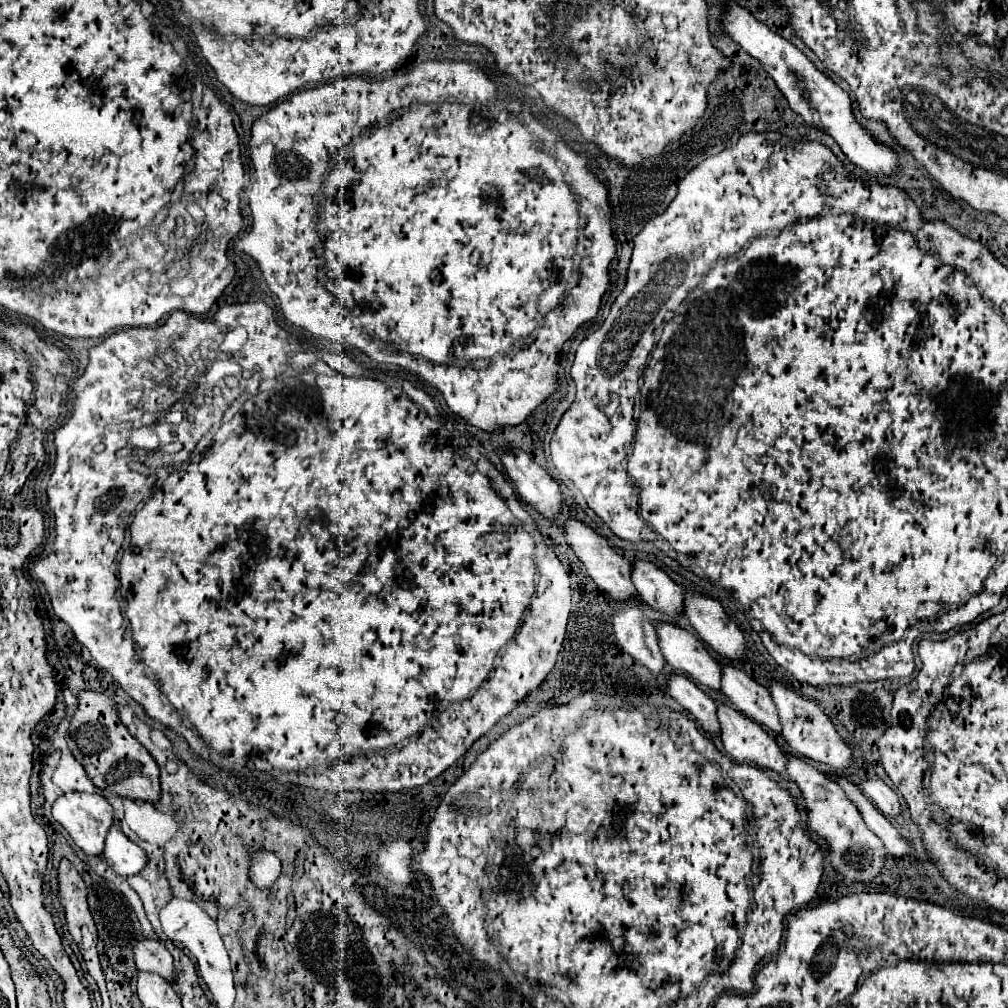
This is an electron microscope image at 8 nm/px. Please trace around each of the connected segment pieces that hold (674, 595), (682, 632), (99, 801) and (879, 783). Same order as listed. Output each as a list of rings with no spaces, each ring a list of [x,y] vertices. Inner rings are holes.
[[[635,560],[631,564],[631,582],[649,606],[669,616],[683,610],[681,588],[657,564],[649,560]]]
[[[655,622],[657,642],[667,660],[667,664],[695,682],[719,690],[719,662],[709,654],[707,646],[695,638],[693,632],[671,624],[671,622]]]
[[[71,792],[57,798],[51,810],[53,818],[69,832],[73,842],[87,854],[87,856],[101,856],[105,848],[105,836],[109,828],[113,826],[113,808],[109,800],[101,794],[83,794],[83,792]]]
[[[863,780],[859,784],[861,792],[875,802],[875,806],[885,814],[885,816],[899,816],[901,808],[899,808],[899,798],[895,794],[893,788],[889,788],[883,780]]]

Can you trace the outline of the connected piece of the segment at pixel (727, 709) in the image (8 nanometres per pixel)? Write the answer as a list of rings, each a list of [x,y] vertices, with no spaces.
[[[717,702],[717,718],[719,718],[719,724],[721,724],[721,740],[723,740],[723,746],[727,750],[727,754],[739,762],[739,764],[757,764],[759,768],[769,768],[769,770],[775,770],[779,774],[785,774],[785,756],[781,754],[781,748],[777,746],[775,738],[771,738],[763,728],[761,724],[757,724],[755,720],[743,716],[741,712],[733,710],[731,706],[727,704],[721,704]]]

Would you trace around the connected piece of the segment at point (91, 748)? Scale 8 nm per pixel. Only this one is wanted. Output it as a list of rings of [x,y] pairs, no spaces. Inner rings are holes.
[[[81,690],[77,696],[77,710],[65,730],[65,740],[73,758],[85,768],[97,788],[123,798],[159,800],[159,766],[147,748],[127,732],[125,724],[119,720],[117,704],[109,696],[95,690]]]

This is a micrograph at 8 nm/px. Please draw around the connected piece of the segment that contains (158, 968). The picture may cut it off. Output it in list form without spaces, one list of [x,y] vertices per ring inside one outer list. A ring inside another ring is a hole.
[[[143,940],[135,946],[135,964],[143,972],[153,972],[165,978],[167,982],[175,982],[175,966],[173,956],[165,948],[161,940]]]

